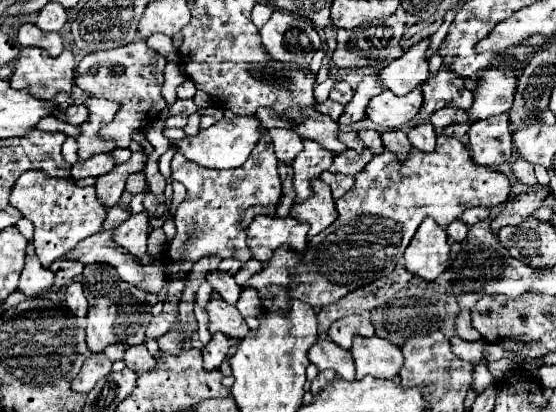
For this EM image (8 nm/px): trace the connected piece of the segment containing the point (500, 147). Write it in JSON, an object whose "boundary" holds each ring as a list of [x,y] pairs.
{"boundary":[[[508,113],[494,115],[470,125],[470,153],[476,165],[496,167],[510,159],[512,139]]]}

